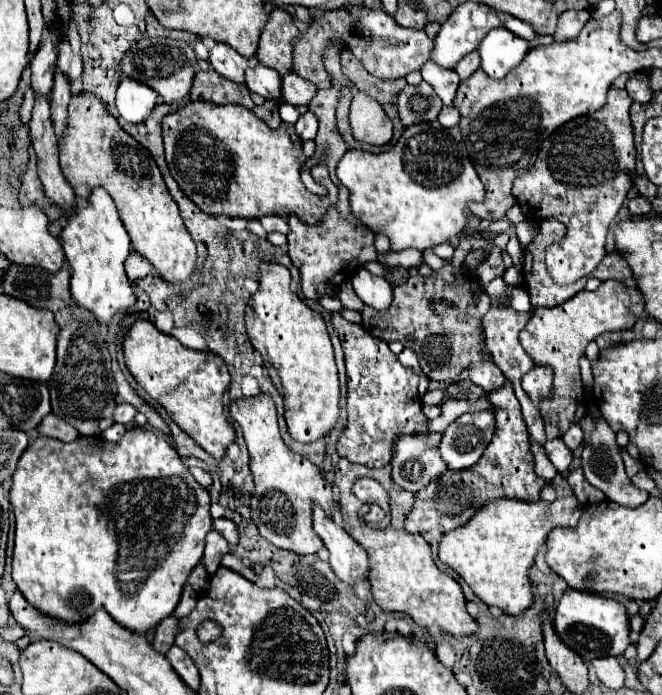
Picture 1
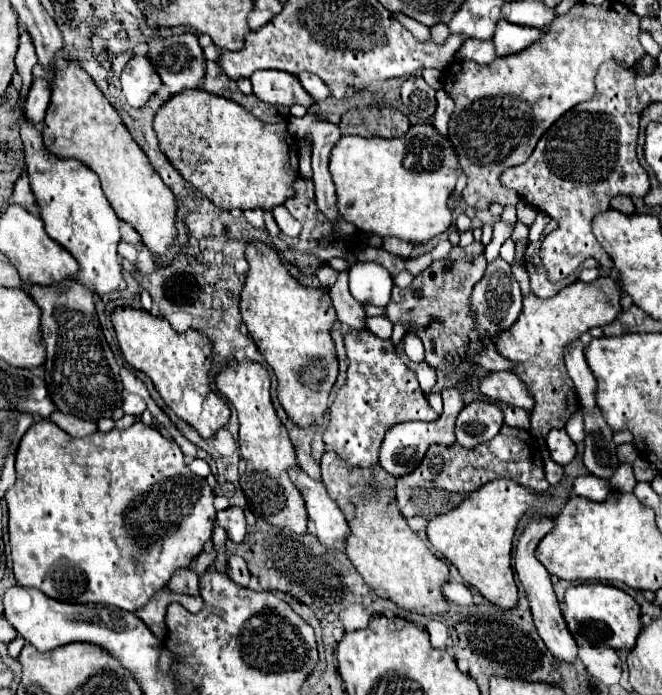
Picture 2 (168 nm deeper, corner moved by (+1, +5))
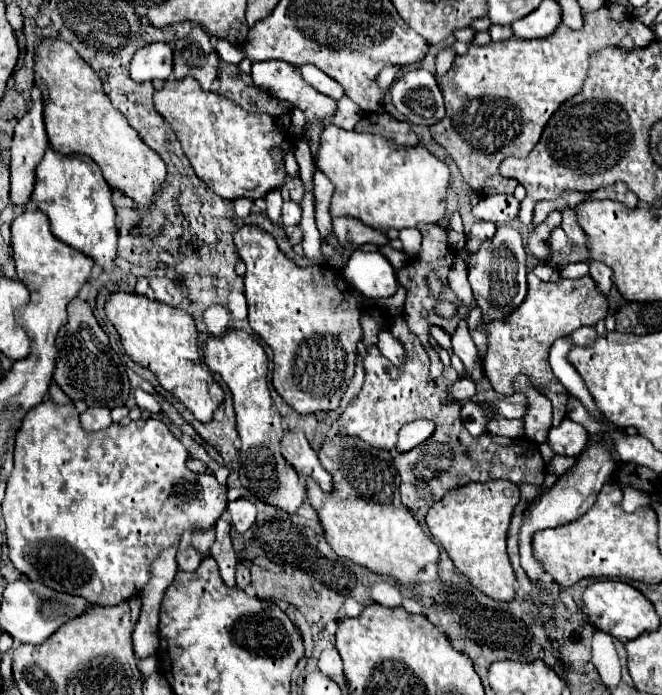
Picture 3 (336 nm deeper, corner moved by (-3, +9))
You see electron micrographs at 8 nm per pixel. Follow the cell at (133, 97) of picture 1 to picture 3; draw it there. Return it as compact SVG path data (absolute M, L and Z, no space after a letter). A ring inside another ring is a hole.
M154 42L140 48L130 62L130 76L134 82L168 80L172 76L172 46Z

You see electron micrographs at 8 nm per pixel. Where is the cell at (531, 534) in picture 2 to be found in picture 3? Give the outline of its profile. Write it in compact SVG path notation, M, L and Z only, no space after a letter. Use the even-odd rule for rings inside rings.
M592 442L592 446L588 446L576 458L576 464L568 472L564 472L564 476L560 476L556 484L542 496L542 500L524 516L524 522L520 528L520 562L530 580L538 582L540 574L544 574L544 568L532 556L532 534L544 528L556 528L572 520L578 520L586 510L592 508L600 488L612 478L614 470L616 470L616 460L612 458L612 448L604 442Z

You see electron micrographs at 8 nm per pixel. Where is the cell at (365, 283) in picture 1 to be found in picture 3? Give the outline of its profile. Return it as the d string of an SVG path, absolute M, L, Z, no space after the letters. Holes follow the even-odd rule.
M352 252L342 274L346 282L366 298L390 298L398 290L396 272L380 252Z

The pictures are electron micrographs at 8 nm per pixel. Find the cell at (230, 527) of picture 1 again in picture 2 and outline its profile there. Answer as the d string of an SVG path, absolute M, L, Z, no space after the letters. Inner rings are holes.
M226 508L222 512L218 512L216 516L218 526L222 526L228 534L228 538L236 544L240 544L246 536L246 520L244 520L244 512L240 508Z

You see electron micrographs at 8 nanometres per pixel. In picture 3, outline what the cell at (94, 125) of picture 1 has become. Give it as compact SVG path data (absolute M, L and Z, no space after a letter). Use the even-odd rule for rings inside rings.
M44 38L36 42L34 48L34 84L42 90L44 124L52 148L60 154L90 156L100 166L110 186L122 190L138 206L150 208L152 194L166 180L166 166L112 106L90 64L80 60L70 44Z

